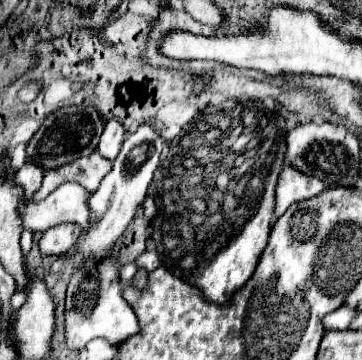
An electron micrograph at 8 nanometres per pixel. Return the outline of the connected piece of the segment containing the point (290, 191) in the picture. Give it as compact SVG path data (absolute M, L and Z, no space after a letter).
M285 165L281 169L279 181L277 181L275 219L279 219L289 209L289 205L311 199L311 197L319 195L323 189L325 189L325 185L317 177L307 177L303 173L299 173L297 169L293 169L291 165Z

